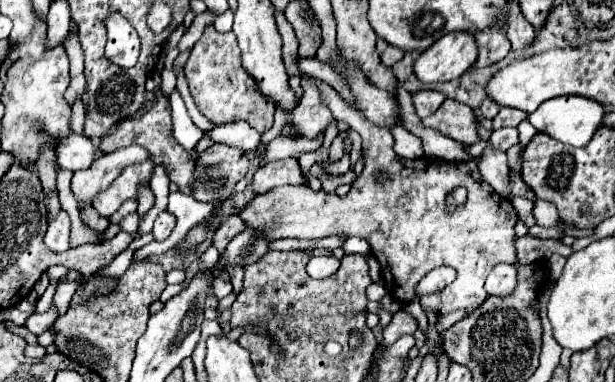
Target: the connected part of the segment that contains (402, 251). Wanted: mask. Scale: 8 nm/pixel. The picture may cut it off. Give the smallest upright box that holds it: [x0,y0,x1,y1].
[236,82,518,316]

